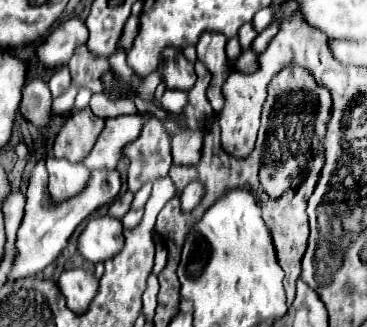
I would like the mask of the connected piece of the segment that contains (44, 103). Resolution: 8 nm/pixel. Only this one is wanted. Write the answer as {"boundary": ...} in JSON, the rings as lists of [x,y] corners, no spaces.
{"boundary":[[[32,78],[22,90],[22,102],[20,102],[22,116],[34,126],[46,126],[50,118],[50,104],[52,96],[48,92],[46,82],[42,78]]]}

